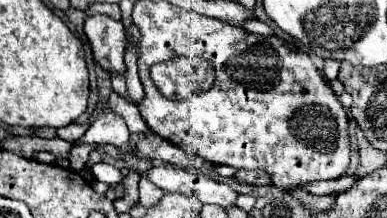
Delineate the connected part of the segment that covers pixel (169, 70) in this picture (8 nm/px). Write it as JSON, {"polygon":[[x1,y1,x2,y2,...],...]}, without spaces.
{"polygon":[[175,57,151,67,157,89,173,101,187,99,193,93,211,89,215,69,201,57]]}

